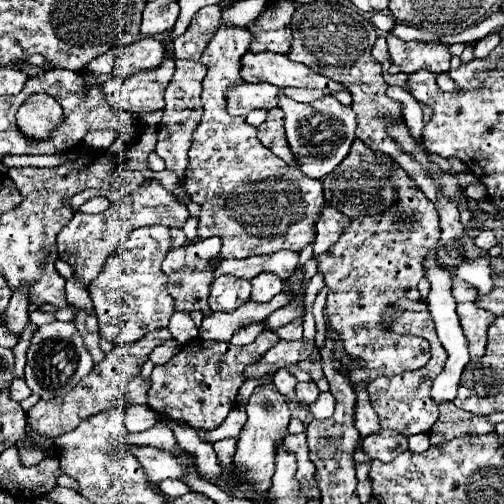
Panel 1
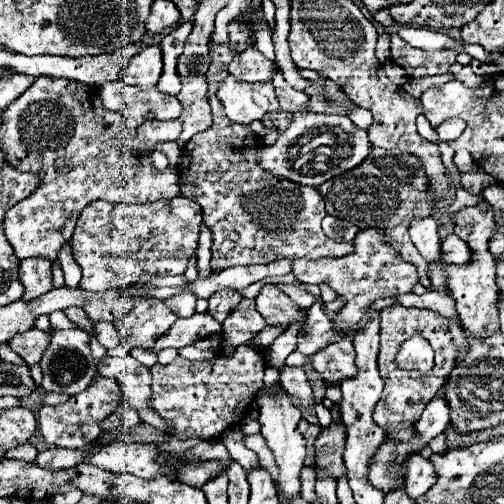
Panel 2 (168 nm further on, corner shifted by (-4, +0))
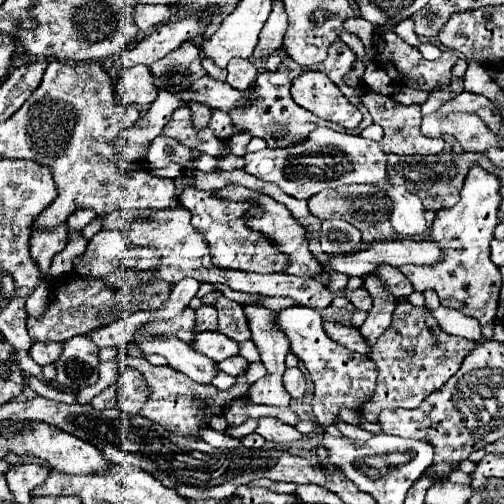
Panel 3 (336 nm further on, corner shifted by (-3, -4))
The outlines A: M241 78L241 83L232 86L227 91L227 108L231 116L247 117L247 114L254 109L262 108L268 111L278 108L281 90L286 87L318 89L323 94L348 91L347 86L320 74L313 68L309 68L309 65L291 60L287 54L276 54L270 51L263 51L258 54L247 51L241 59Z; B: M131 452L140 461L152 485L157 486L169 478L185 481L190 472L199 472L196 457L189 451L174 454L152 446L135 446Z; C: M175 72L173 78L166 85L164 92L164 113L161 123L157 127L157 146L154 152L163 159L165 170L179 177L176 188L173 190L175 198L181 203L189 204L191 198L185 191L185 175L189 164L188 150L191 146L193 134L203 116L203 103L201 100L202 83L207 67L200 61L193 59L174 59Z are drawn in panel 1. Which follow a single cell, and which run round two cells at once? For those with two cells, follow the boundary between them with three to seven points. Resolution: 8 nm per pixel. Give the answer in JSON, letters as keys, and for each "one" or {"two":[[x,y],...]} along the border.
{"A":{"two":[[242,81],[272,83],[280,90]]},"B":"one","C":"one"}

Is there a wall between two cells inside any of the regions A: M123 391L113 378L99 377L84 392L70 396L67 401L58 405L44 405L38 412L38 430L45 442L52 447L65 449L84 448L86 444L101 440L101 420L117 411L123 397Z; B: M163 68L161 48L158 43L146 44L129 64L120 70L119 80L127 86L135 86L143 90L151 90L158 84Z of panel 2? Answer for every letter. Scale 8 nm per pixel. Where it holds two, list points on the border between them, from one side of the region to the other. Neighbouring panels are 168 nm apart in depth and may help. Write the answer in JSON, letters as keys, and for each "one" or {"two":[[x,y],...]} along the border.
{"A":"one","B":"one"}

